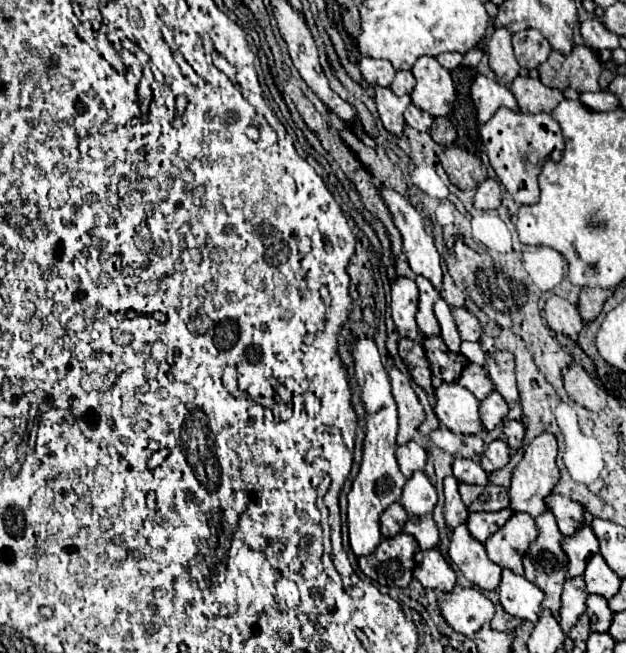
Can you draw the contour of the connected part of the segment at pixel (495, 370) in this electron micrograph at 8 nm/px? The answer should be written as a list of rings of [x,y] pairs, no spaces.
[[[508,350],[494,352],[488,360],[488,372],[496,386],[496,392],[502,394],[506,402],[518,400],[518,388],[516,388],[516,376],[514,376],[514,356]]]

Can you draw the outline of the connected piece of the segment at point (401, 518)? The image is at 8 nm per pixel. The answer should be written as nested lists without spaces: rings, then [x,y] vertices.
[[[400,504],[388,506],[388,508],[384,510],[382,518],[380,518],[380,530],[382,530],[382,536],[384,536],[384,538],[396,536],[398,532],[402,532],[406,520],[408,520],[408,514],[406,514],[406,510],[404,510]]]

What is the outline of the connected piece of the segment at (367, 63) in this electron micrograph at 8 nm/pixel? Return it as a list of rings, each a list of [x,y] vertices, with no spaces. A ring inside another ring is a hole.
[[[362,58],[360,60],[360,70],[362,76],[368,84],[372,86],[390,86],[394,80],[396,70],[392,68],[392,64],[388,60],[374,60],[374,58]]]

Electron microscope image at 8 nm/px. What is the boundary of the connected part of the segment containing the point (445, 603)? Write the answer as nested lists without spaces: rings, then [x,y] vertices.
[[[460,588],[440,592],[438,604],[446,622],[464,636],[474,636],[482,624],[494,618],[494,604],[478,588]]]

